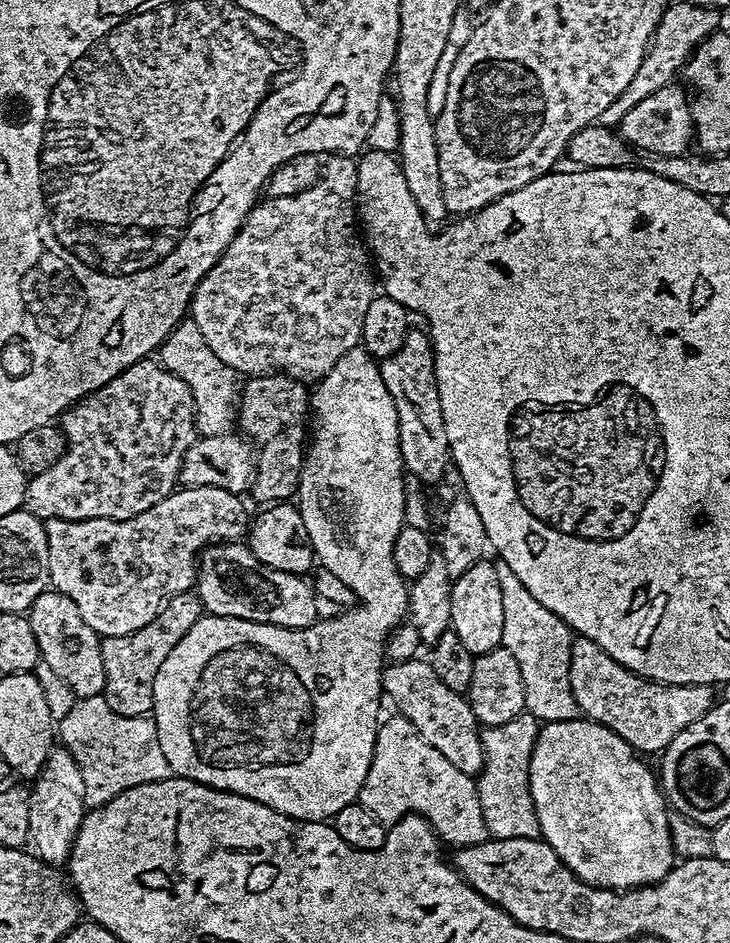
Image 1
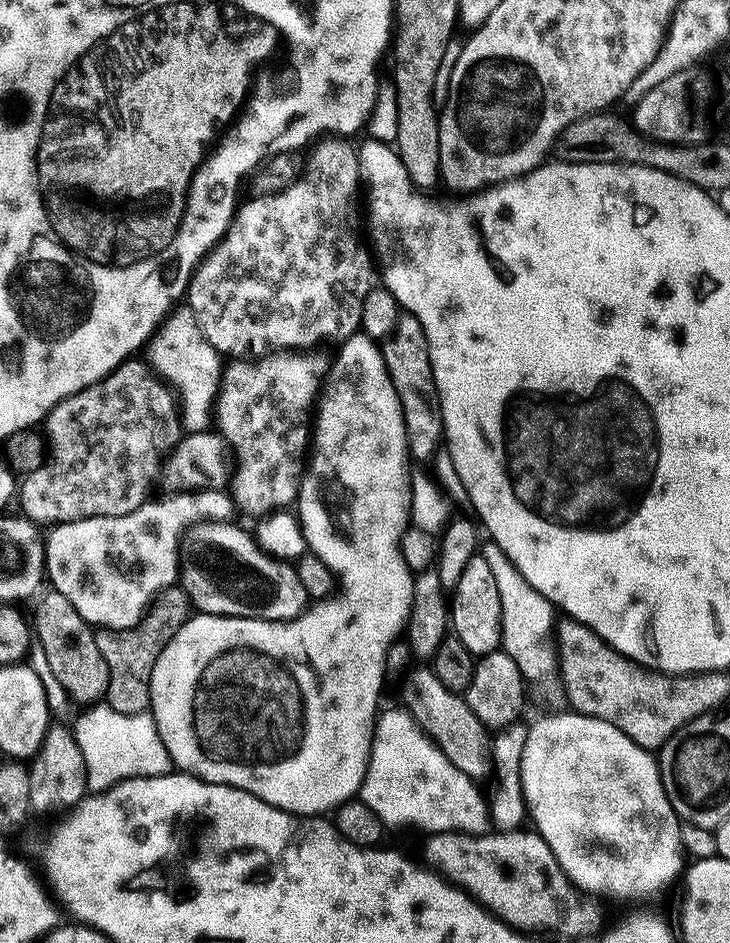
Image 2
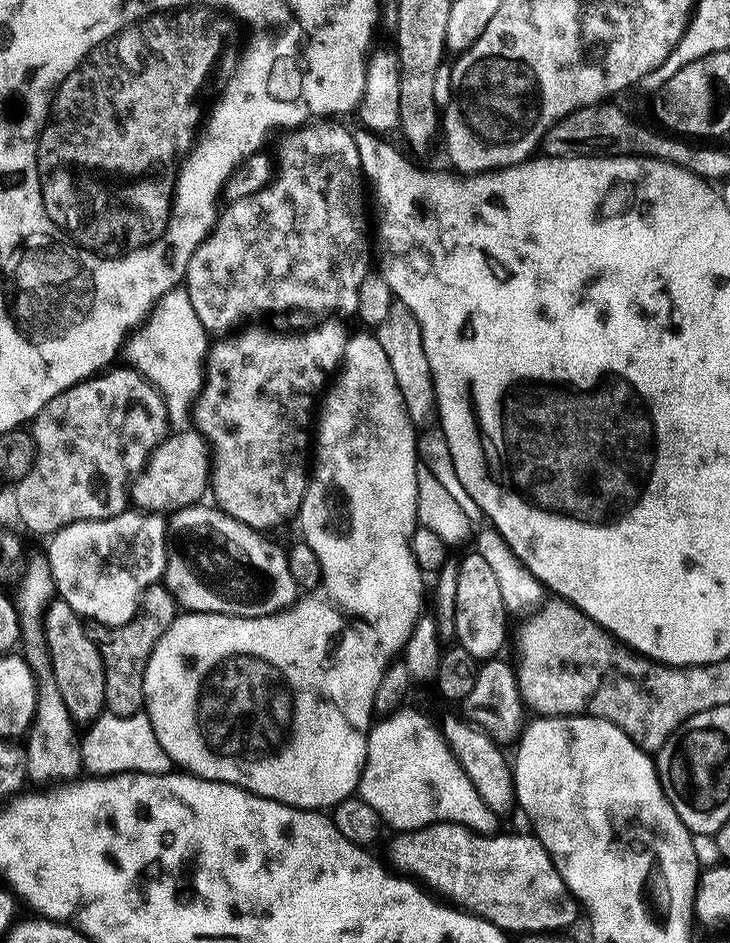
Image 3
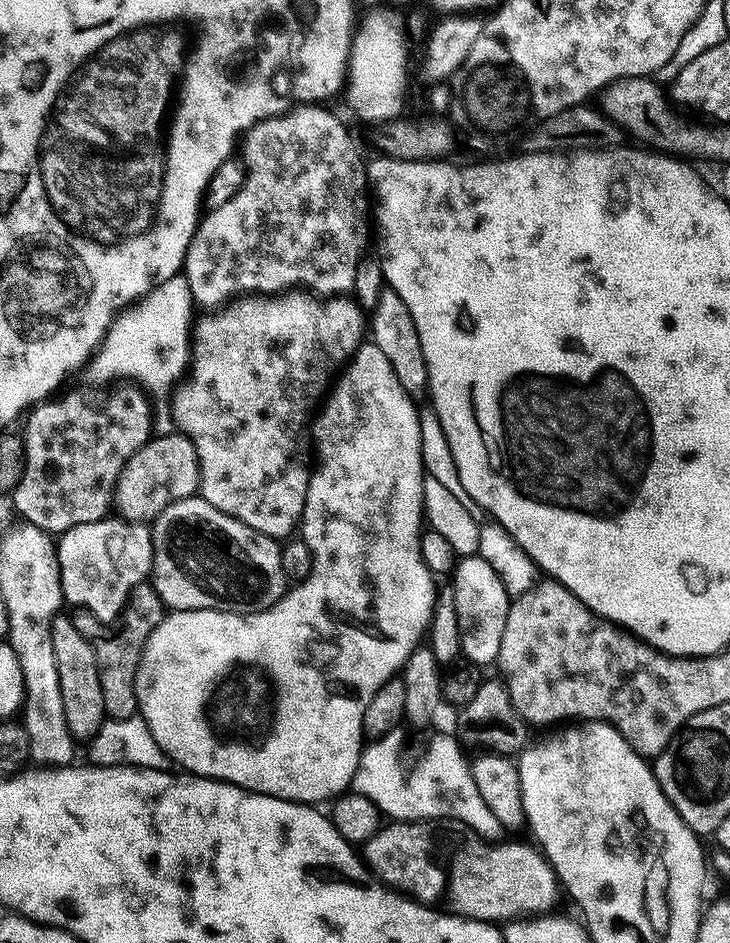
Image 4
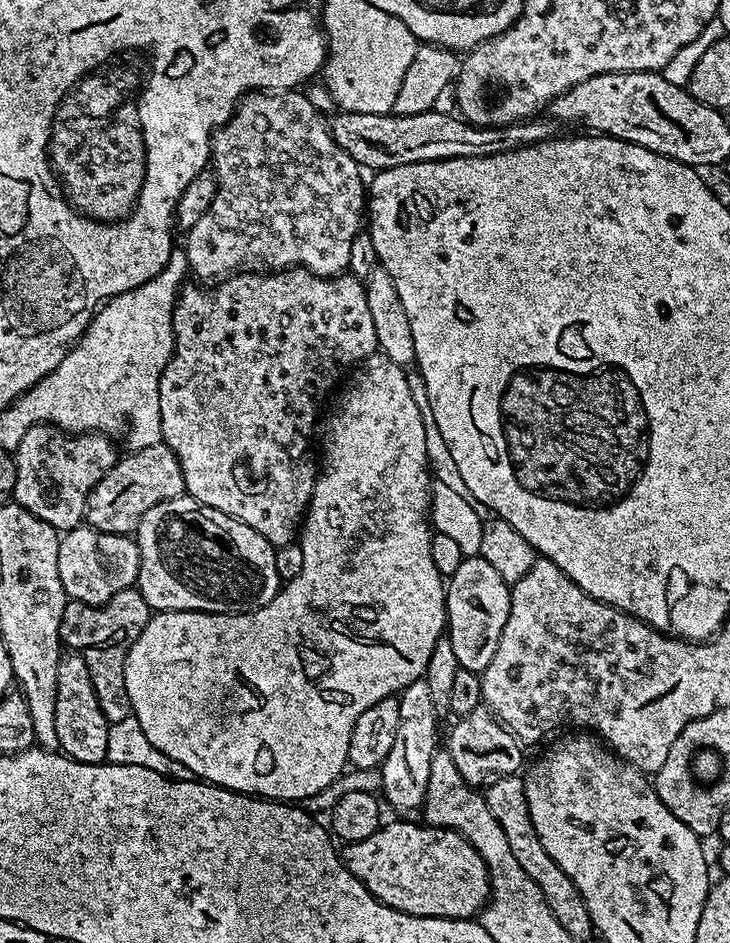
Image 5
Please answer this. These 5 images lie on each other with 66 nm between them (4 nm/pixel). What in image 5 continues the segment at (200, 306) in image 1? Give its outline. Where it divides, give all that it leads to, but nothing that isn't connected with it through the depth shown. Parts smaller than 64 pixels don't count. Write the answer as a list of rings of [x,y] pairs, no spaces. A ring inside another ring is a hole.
[[[253,90],[237,103],[236,111],[231,118],[217,128],[212,138],[212,155],[210,157],[210,168],[216,174],[217,193],[210,203],[209,209],[194,226],[186,232],[188,245],[188,266],[191,275],[196,275],[200,280],[212,280],[220,282],[231,272],[236,272],[239,268],[252,270],[256,263],[265,264],[268,270],[295,270],[304,268],[314,276],[339,276],[348,272],[350,262],[350,250],[354,246],[354,238],[362,231],[363,222],[366,220],[366,200],[364,204],[364,192],[366,196],[366,180],[362,175],[359,164],[350,158],[346,152],[332,137],[332,130],[329,121],[312,105],[307,95],[302,98],[302,102],[290,102],[292,90]]]

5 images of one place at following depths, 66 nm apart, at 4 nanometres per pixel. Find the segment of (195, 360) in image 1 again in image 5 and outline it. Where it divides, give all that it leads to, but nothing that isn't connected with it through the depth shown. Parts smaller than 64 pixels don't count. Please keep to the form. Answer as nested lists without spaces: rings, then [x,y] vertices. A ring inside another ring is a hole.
[[[173,251],[168,264],[161,272],[154,274],[154,278],[134,290],[126,290],[105,300],[89,322],[84,335],[73,344],[60,365],[46,378],[39,380],[29,392],[8,405],[6,419],[9,441],[20,440],[26,435],[26,430],[35,424],[55,424],[66,432],[103,432],[105,436],[113,438],[125,435],[124,440],[129,444],[127,447],[134,452],[161,443],[160,379],[176,347],[176,336],[172,333],[172,312],[176,308],[178,289],[185,283],[184,272],[186,276],[188,271],[187,251]]]

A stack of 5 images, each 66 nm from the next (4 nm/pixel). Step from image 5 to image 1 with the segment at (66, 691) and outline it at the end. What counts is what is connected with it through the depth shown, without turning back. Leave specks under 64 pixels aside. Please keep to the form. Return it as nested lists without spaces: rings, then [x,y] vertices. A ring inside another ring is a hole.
[[[46,590],[38,598],[34,598],[32,607],[28,609],[30,630],[34,630],[34,638],[38,638],[38,650],[42,662],[66,682],[73,697],[79,699],[98,696],[103,693],[106,682],[106,666],[102,666],[101,636],[87,624],[86,618],[66,594],[55,590]]]

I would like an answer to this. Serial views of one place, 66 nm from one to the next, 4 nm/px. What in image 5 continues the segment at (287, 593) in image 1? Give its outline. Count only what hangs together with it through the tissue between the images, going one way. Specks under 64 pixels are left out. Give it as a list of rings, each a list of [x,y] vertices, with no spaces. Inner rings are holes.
[[[185,494],[178,498],[170,498],[166,502],[158,502],[158,506],[150,506],[150,510],[146,510],[146,514],[142,514],[142,518],[138,522],[134,533],[134,539],[140,551],[140,569],[138,570],[138,578],[136,579],[135,587],[139,588],[142,598],[146,598],[146,602],[153,613],[226,612],[229,614],[239,614],[242,612],[250,612],[258,608],[264,608],[280,593],[282,581],[278,576],[277,567],[275,565],[276,549],[273,548],[272,544],[266,538],[262,538],[262,534],[258,534],[258,530],[246,526],[246,522],[235,520],[232,516],[227,516],[222,510],[206,506],[202,502],[195,500],[193,496]]]

